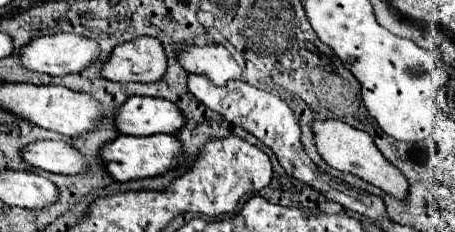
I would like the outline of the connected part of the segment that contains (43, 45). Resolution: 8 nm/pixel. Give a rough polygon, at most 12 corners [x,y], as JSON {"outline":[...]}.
{"outline":[[39,35],[21,47],[29,71],[79,73],[99,57],[93,39]]}

